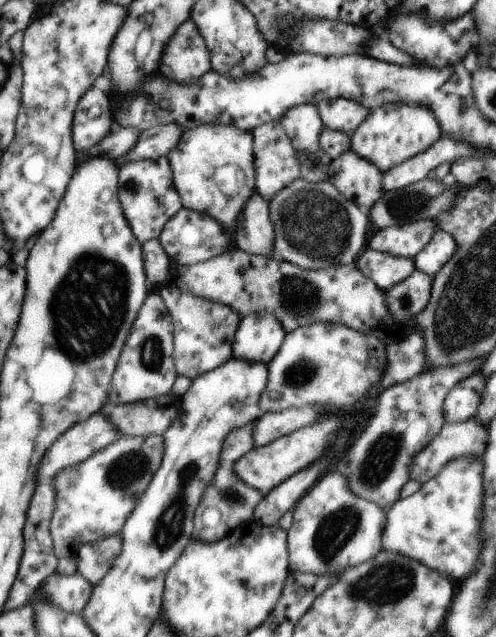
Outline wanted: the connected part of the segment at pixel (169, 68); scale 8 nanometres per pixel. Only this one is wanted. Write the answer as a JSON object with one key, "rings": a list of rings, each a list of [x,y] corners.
{"rings":[[[192,20],[184,22],[172,42],[168,42],[168,50],[164,50],[164,58],[160,64],[162,76],[168,80],[190,84],[196,82],[202,74],[210,70],[210,52]]]}

